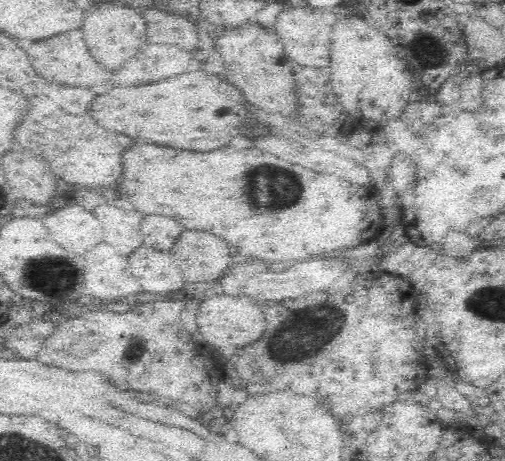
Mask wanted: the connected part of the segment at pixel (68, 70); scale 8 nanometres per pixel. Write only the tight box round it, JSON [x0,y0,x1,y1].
[30,29,110,85]

